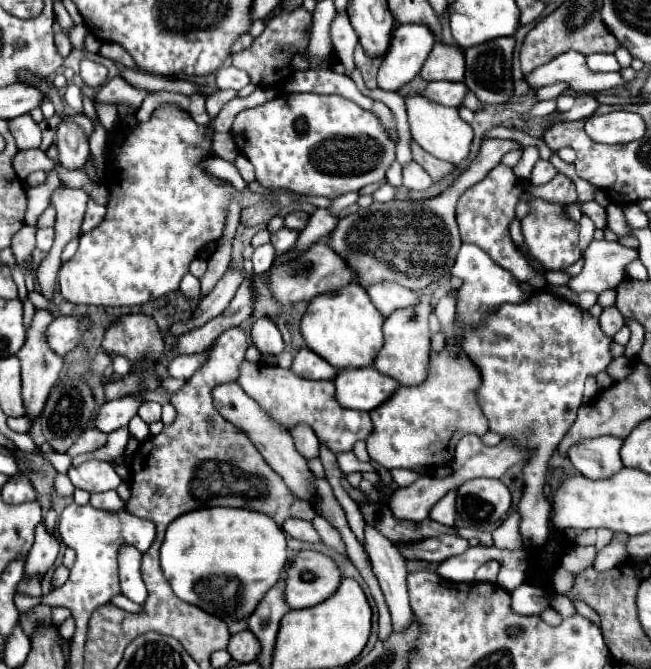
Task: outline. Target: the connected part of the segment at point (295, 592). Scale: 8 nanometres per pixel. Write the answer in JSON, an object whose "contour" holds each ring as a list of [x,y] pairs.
{"contour":[[[298,551],[286,567],[286,603],[290,609],[312,607],[328,599],[342,575],[330,557],[316,551]]]}

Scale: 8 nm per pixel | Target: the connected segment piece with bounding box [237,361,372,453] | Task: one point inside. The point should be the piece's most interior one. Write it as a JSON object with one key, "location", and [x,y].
{"location":[290,400]}

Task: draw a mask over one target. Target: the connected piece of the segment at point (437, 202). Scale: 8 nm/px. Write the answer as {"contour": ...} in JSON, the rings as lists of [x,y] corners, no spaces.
{"contour":[[[514,139],[484,141],[476,161],[440,197],[420,203],[394,199],[388,203],[372,203],[368,209],[358,209],[356,213],[338,221],[336,229],[332,231],[334,235],[330,239],[330,247],[350,263],[362,287],[380,281],[394,281],[412,291],[428,287],[432,281],[436,281],[436,277],[450,273],[462,245],[454,215],[458,197],[468,187],[482,181],[486,173],[500,163],[502,155],[512,149],[522,149],[522,145]]]}

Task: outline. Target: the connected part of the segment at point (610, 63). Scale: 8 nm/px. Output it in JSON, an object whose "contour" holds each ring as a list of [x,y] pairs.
{"contour":[[[608,53],[588,55],[586,61],[588,61],[588,67],[590,67],[592,71],[620,71],[620,69],[622,69],[622,67],[618,65],[616,57],[614,57],[614,55],[608,55]]]}

